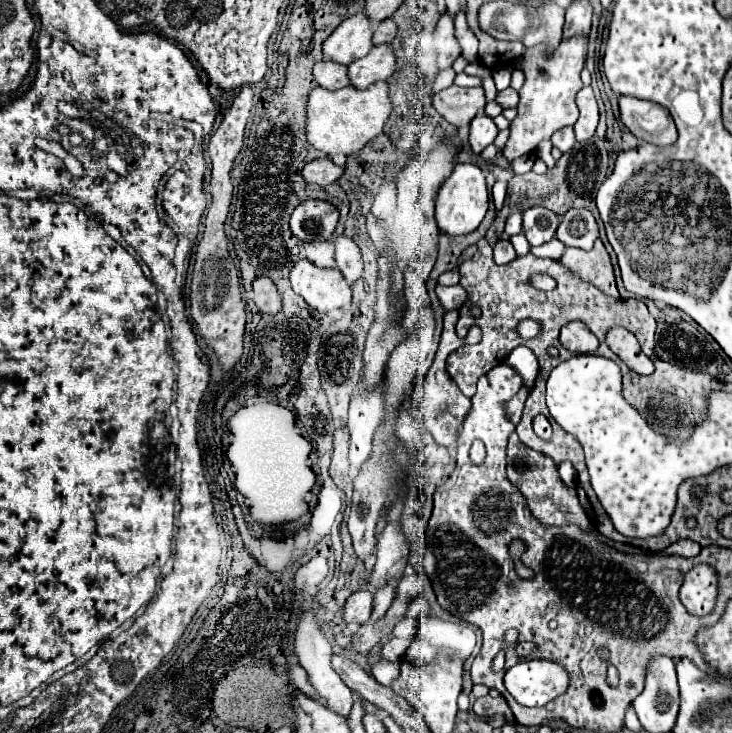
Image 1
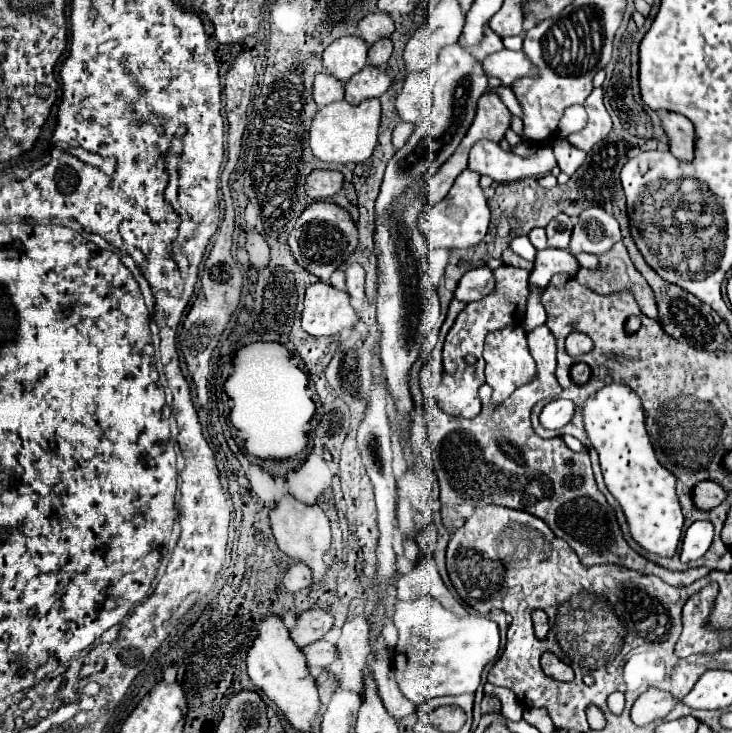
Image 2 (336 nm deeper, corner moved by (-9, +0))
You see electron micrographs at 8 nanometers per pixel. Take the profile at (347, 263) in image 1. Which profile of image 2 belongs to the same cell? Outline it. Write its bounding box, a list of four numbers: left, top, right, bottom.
[346,263,364,303]

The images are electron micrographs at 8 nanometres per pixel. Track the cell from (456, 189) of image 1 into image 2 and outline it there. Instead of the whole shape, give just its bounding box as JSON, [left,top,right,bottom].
[418,169,490,249]

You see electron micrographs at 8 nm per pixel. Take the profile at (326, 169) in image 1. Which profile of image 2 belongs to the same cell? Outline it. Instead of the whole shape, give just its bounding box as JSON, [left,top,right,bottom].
[304,171,342,199]

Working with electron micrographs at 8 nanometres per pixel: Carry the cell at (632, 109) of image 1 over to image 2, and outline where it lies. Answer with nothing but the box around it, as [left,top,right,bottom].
[662,113,696,161]

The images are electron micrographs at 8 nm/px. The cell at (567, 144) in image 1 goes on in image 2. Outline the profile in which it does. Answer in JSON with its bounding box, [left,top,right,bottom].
[552,139,586,175]

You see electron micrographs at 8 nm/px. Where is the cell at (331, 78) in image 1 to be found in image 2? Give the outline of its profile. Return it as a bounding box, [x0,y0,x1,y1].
[312,73,344,107]

